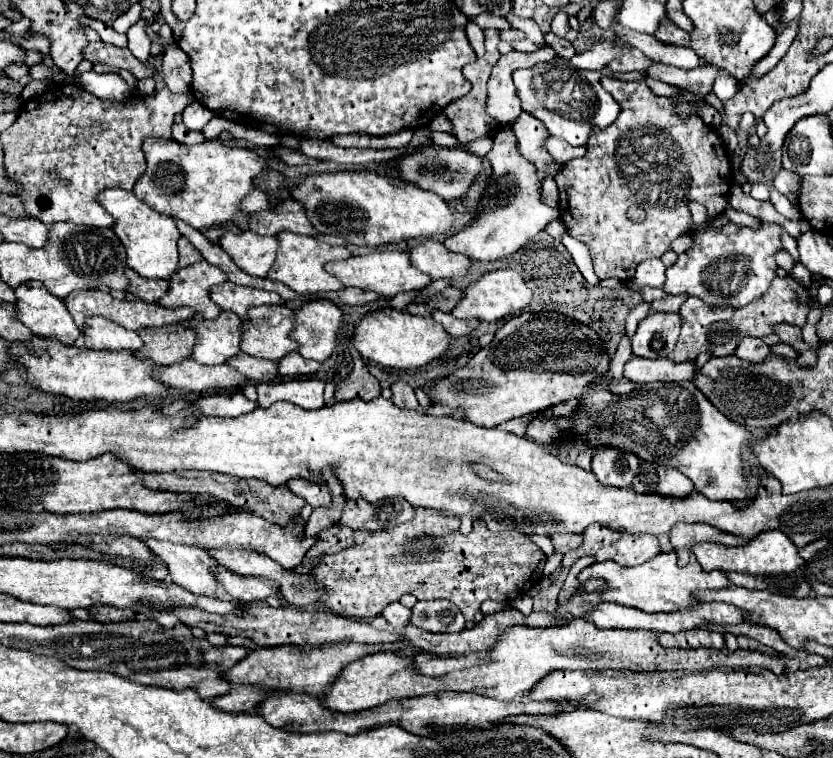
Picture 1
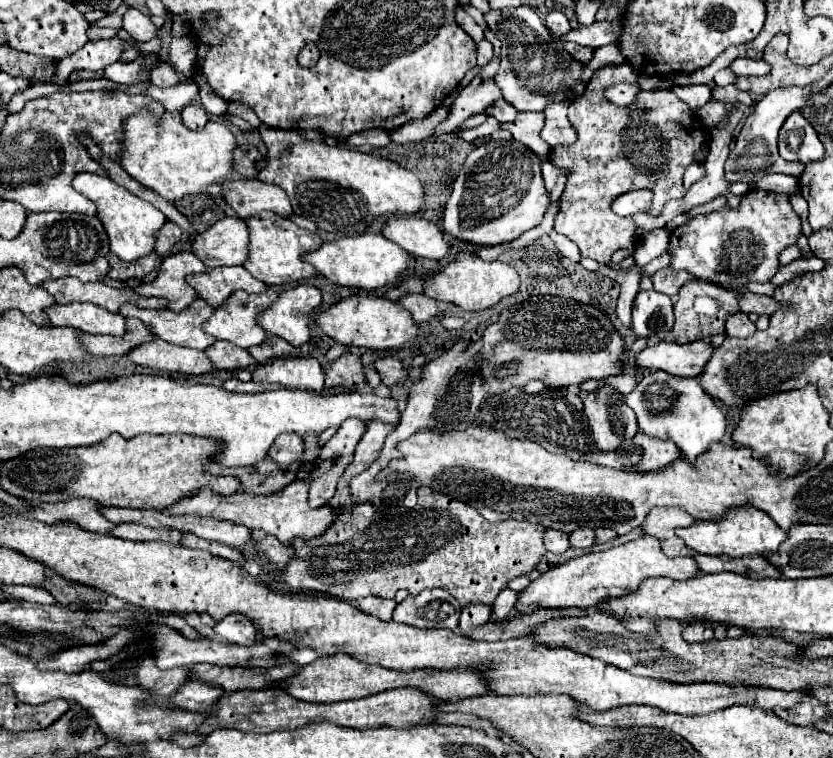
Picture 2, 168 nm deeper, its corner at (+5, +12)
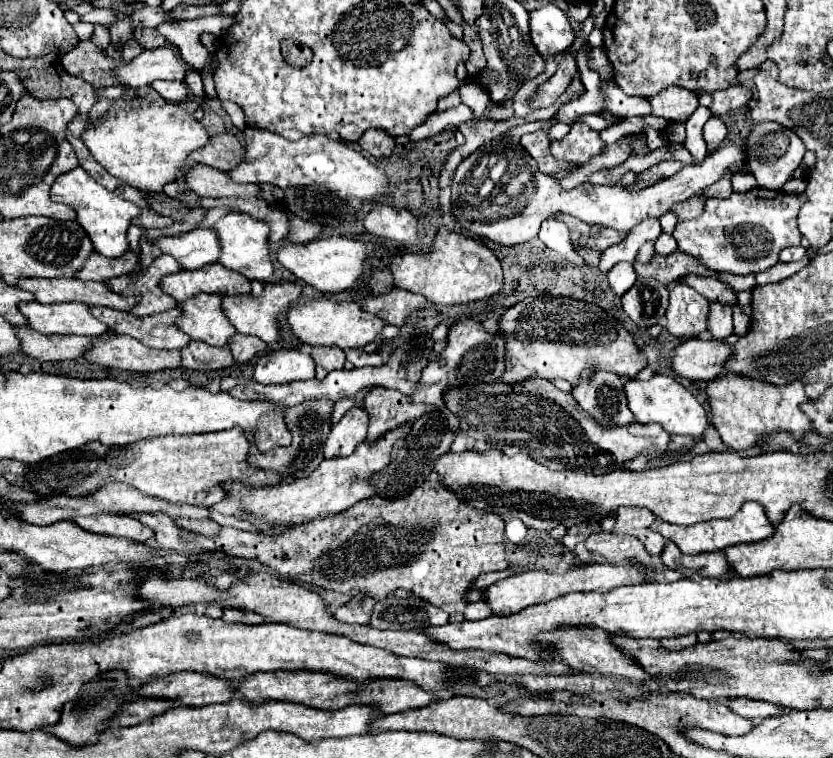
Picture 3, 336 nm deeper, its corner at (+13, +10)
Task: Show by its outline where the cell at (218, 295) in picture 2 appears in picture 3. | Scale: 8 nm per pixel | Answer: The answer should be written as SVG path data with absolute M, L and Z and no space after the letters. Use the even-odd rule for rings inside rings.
M216 262L198 270L180 270L176 274L170 274L162 278L160 288L176 302L182 302L200 292L220 296L250 294L250 280Z

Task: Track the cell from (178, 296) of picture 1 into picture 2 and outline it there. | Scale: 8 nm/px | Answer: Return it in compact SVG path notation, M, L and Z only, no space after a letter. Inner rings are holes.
M190 250L178 252L174 256L164 258L156 280L148 284L140 284L134 290L142 296L158 296L170 302L170 310L184 310L194 300L198 300L198 292L186 282L188 274L206 272L206 264Z

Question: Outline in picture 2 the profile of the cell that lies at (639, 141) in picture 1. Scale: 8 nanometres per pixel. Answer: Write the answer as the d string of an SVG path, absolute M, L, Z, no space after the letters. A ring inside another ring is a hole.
M620 64L620 66L602 66L594 72L592 80L586 86L586 94L582 100L572 102L568 108L568 120L578 132L578 140L572 146L556 146L550 152L550 162L558 168L566 170L566 188L560 198L560 212L556 214L554 230L558 234L568 236L578 248L580 254L586 258L592 258L596 262L608 264L610 256L616 250L628 250L630 254L636 252L636 242L640 242L644 234L638 234L638 226L634 218L630 216L618 216L612 212L612 202L624 192L636 190L636 188L648 188L652 196L652 206L648 214L658 216L664 208L664 204L672 198L682 198L684 196L684 186L682 186L682 176L686 168L692 162L698 162L696 154L708 150L708 140L704 128L698 124L696 116L690 112L690 106L676 98L670 90L654 90L654 92L644 92L640 90L636 94L636 100L630 106L616 106L612 104L604 92L620 82L636 82L638 72L630 64Z

